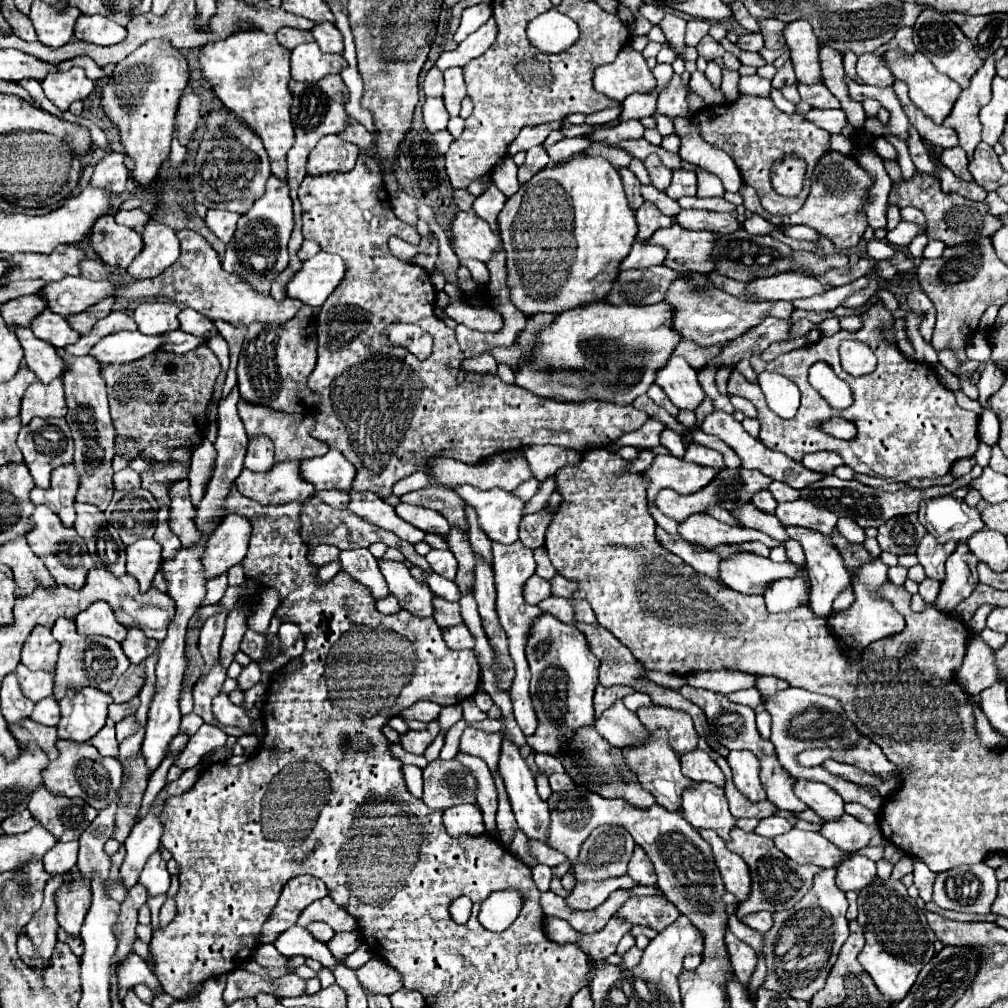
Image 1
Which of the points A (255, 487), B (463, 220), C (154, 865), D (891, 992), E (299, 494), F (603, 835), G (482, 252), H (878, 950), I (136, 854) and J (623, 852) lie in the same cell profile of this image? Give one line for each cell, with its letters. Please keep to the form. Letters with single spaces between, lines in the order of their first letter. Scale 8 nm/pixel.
A E
B G
C
D H
F J
I

